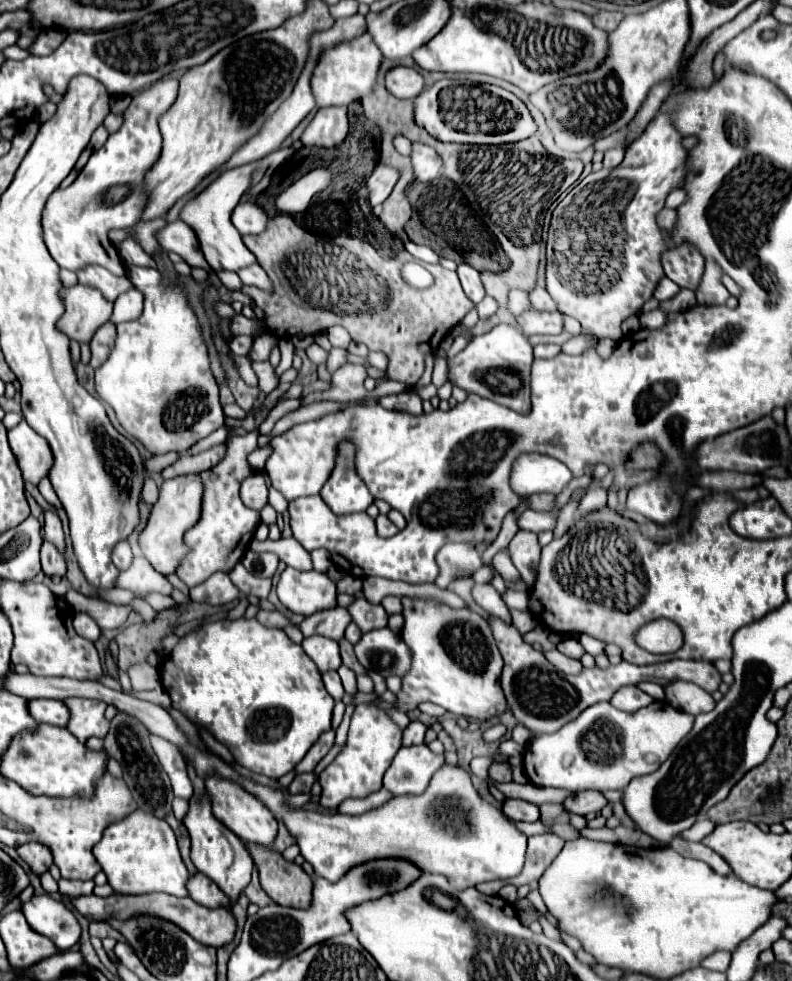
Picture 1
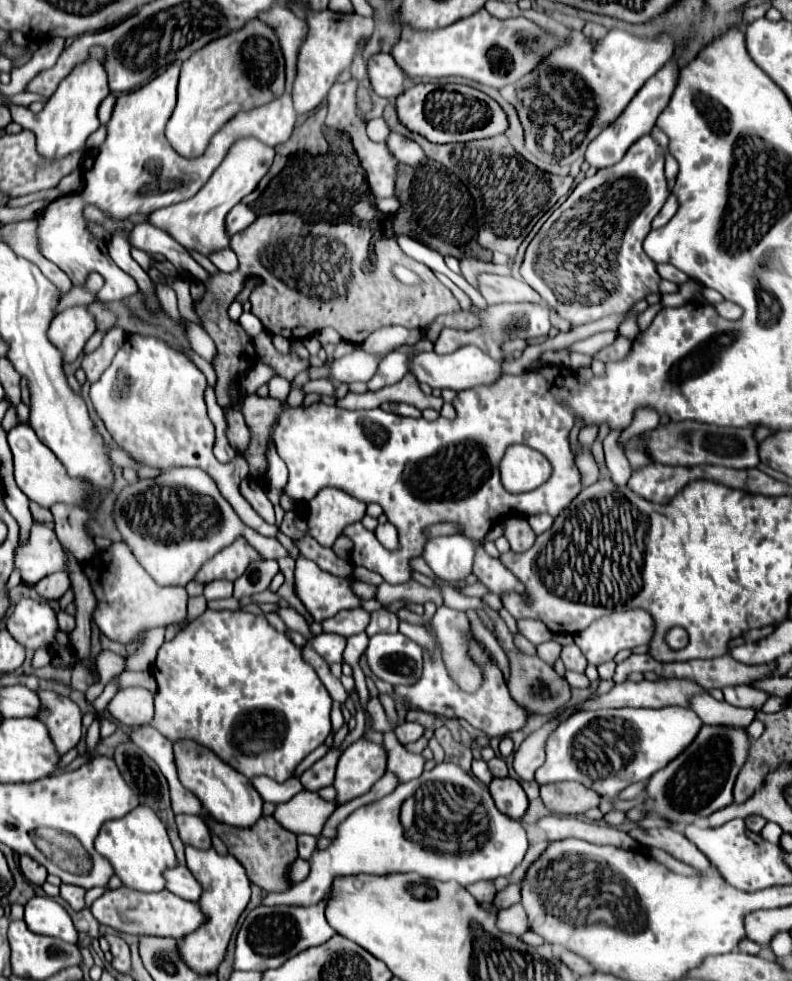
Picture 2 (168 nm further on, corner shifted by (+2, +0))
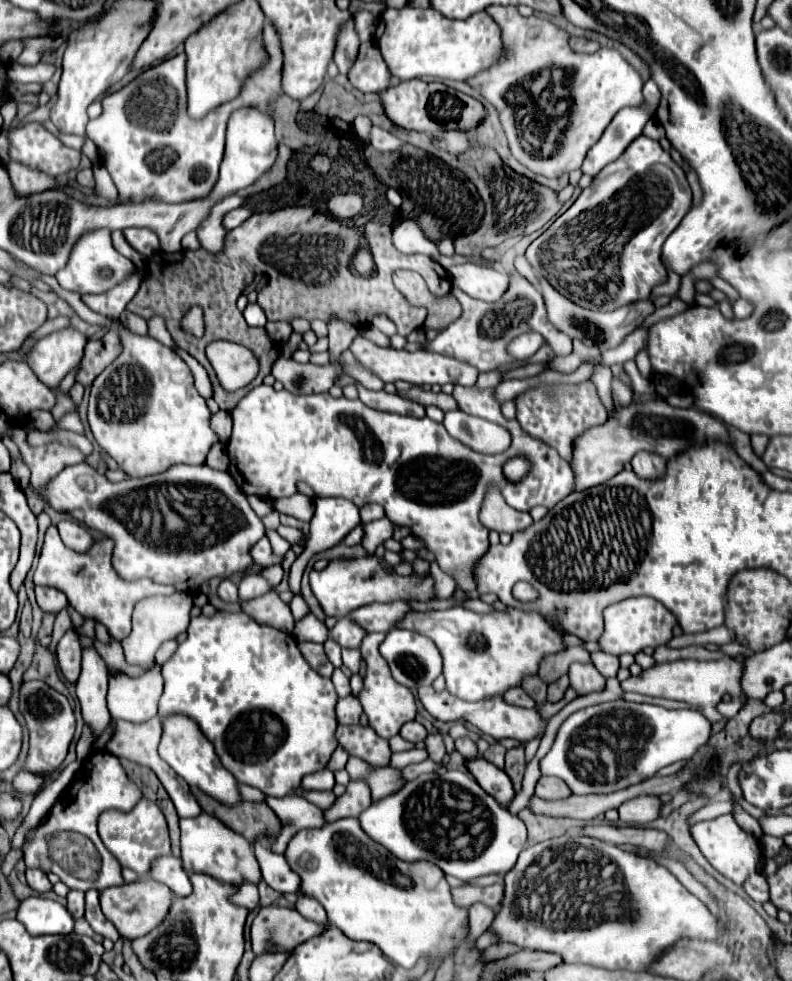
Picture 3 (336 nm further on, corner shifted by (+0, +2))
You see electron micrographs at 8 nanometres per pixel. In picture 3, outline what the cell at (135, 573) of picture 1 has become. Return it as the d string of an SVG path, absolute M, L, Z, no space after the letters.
M49 526L45 532L45 540L43 540L43 548L39 554L39 562L37 568L33 572L33 582L41 584L41 586L55 586L61 592L67 594L69 604L83 614L85 618L97 620L101 624L107 626L109 634L115 640L123 640L129 632L131 632L131 612L133 606L147 596L153 594L173 594L175 588L173 586L163 586L163 584L155 584L153 580L137 580L137 582L127 582L121 580L121 576L117 576L111 558L113 558L113 540L103 538L99 542L93 544L93 548L85 554L77 554L75 550L67 548L57 532L57 526Z

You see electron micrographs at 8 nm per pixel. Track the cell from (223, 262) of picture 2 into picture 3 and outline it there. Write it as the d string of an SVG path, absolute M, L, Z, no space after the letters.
M229 196L225 200L221 200L219 204L213 206L211 214L207 216L207 220L197 228L197 236L199 236L199 242L201 246L207 250L207 252L213 252L213 254L219 254L223 252L223 246L225 246L225 234L227 230L223 228L221 220L225 216L225 212L241 206L245 202L243 196Z

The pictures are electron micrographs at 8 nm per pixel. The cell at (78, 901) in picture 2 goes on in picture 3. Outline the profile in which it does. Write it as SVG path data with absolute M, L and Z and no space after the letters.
M69 890L67 894L67 910L73 918L83 918L85 912L85 894L81 890Z

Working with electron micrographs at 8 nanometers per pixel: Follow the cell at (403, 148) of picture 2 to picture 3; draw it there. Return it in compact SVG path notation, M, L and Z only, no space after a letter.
M373 126L371 130L371 146L379 152L397 152L405 142L399 140L397 136L393 136L391 132Z

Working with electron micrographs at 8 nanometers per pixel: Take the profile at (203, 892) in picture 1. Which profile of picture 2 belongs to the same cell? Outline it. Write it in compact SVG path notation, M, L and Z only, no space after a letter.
M177 864L173 868L167 868L163 872L163 878L165 878L165 888L169 892L177 894L183 900L191 900L191 902L199 900L201 886L199 886L199 882L195 882L195 878L187 866Z

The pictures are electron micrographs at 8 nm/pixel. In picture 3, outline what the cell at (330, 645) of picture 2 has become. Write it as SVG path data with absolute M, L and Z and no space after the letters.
M349 618L337 620L335 628L331 630L331 638L341 646L341 648L357 648L365 636L365 630L361 630L355 622Z

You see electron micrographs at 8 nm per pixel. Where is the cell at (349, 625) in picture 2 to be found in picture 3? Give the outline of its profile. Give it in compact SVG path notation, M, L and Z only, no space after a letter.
M389 602L389 604L369 604L353 610L349 618L357 622L365 632L387 632L393 624L409 612L407 602Z

